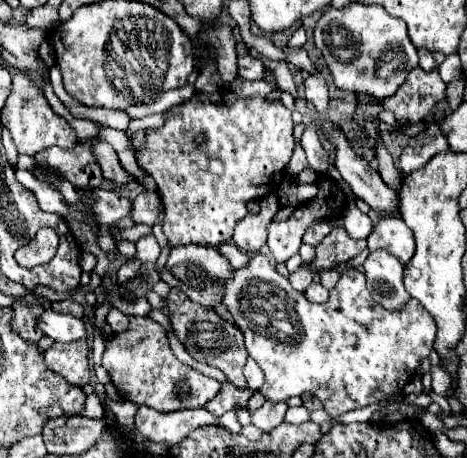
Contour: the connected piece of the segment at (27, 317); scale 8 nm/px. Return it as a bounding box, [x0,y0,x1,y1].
[16,304,44,342]

